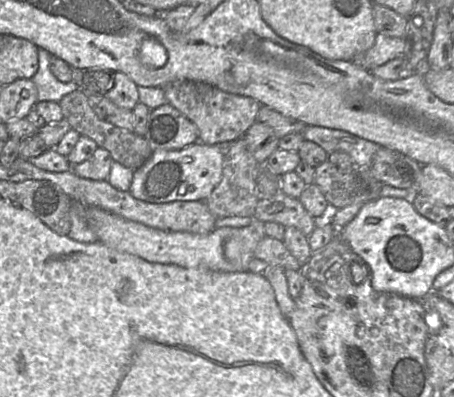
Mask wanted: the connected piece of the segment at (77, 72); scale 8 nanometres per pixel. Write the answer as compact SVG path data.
M38 49L38 70L31 78L37 88L37 102L59 103L65 95L80 89L83 84L84 71L74 67L71 67L73 81L59 81L50 70L51 55L47 50Z

